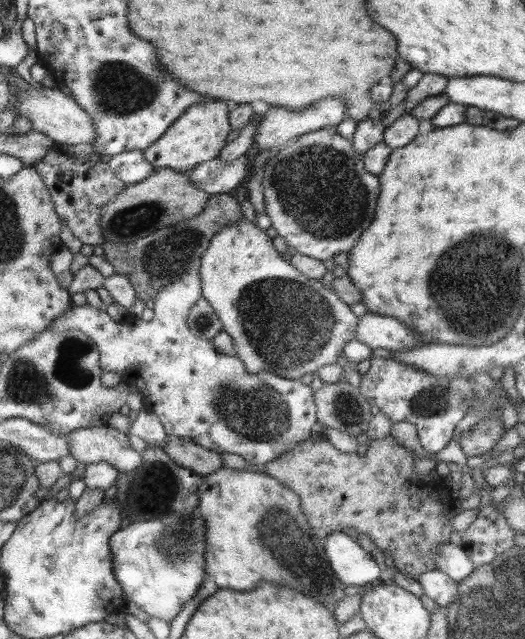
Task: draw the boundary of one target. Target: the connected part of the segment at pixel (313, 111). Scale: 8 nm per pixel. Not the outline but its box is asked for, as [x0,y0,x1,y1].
[250,97,347,154]

